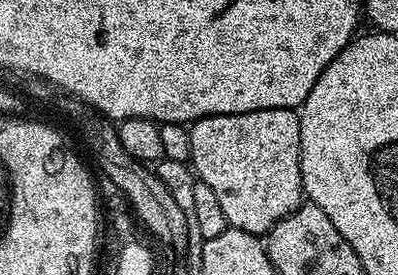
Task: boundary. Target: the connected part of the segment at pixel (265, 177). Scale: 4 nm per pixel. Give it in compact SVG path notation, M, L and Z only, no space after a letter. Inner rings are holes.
M291 107L258 109L250 113L238 113L237 115L211 115L205 119L198 119L190 127L190 149L192 150L190 167L195 174L195 178L199 182L210 185L210 190L214 192L214 197L218 200L222 213L226 213L226 221L230 227L237 227L251 235L264 237L271 231L273 225L278 221L282 221L282 217L294 213L300 208L301 203L305 202L306 196L302 185L302 169L300 168L300 116Z

